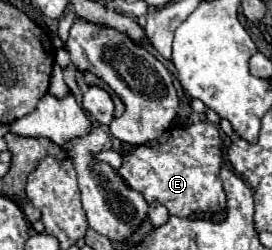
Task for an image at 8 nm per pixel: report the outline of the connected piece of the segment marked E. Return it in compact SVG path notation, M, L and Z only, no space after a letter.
M193 123L189 127L167 129L159 139L135 147L123 155L123 165L117 173L123 181L139 191L147 203L157 201L175 217L191 217L193 213L215 213L225 209L225 191L219 179L223 165L221 137L217 125Z

